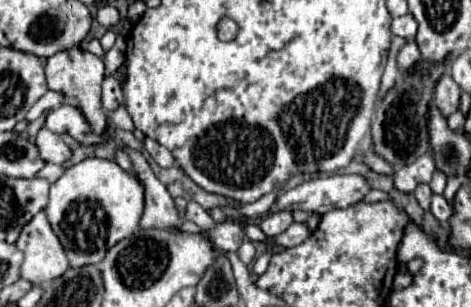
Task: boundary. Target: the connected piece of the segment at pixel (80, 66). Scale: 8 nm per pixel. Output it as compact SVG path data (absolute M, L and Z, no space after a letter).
M82 44L68 48L66 52L56 52L54 56L46 58L46 80L48 80L48 88L62 92L70 98L78 100L78 108L84 112L86 120L90 122L90 126L94 128L94 132L102 134L108 126L108 116L100 104L100 86L104 80L104 62L102 58L90 54Z

